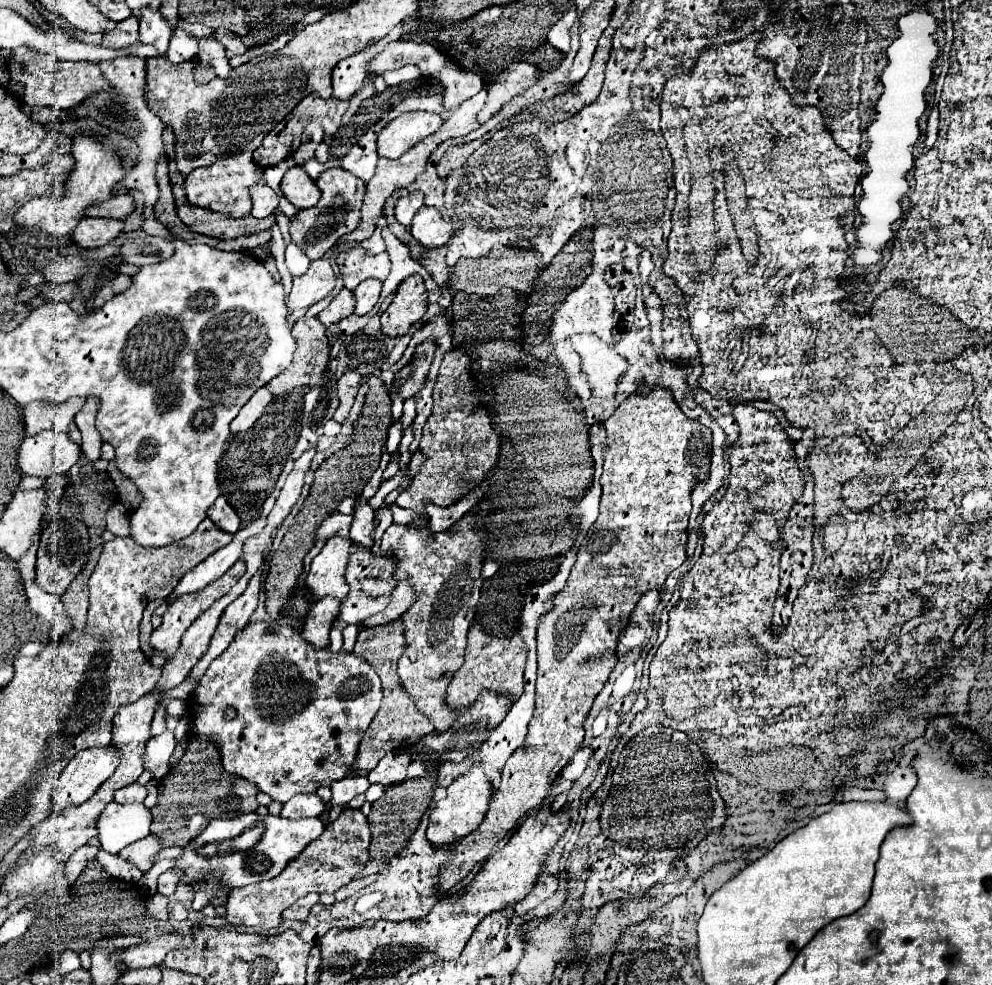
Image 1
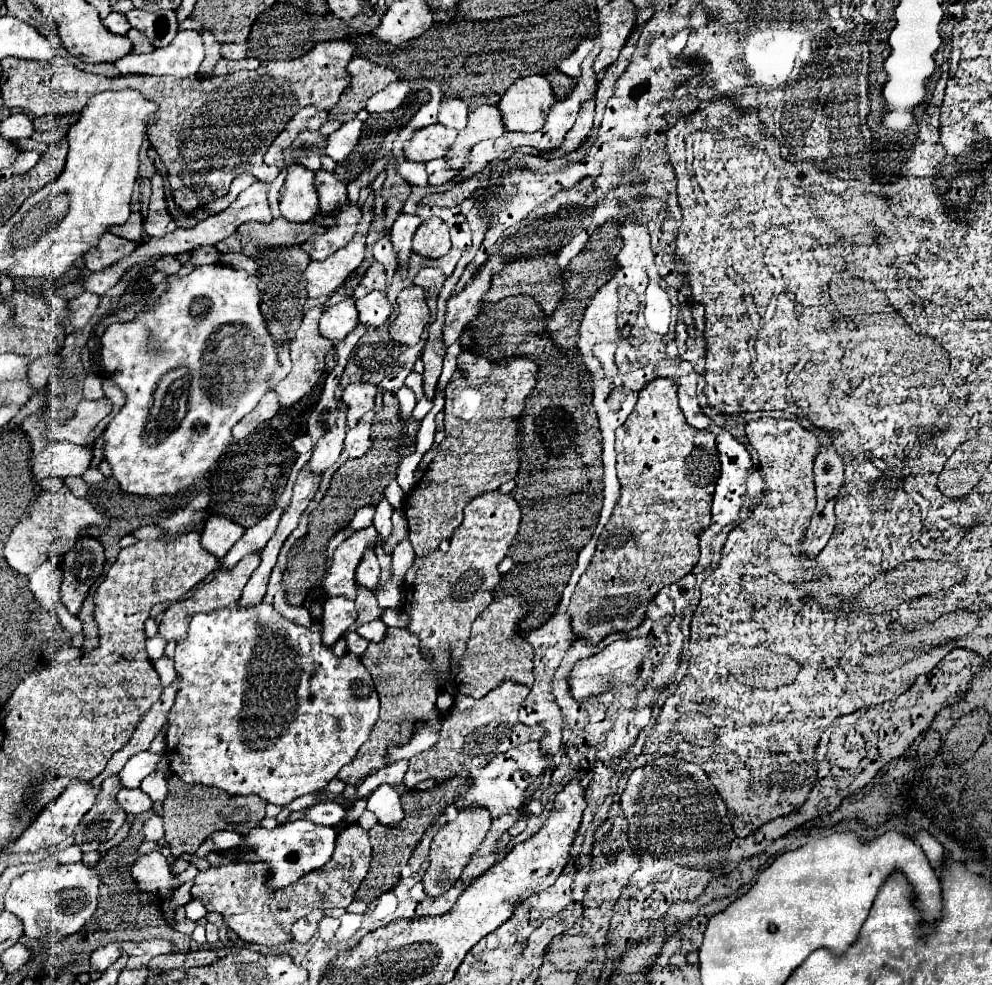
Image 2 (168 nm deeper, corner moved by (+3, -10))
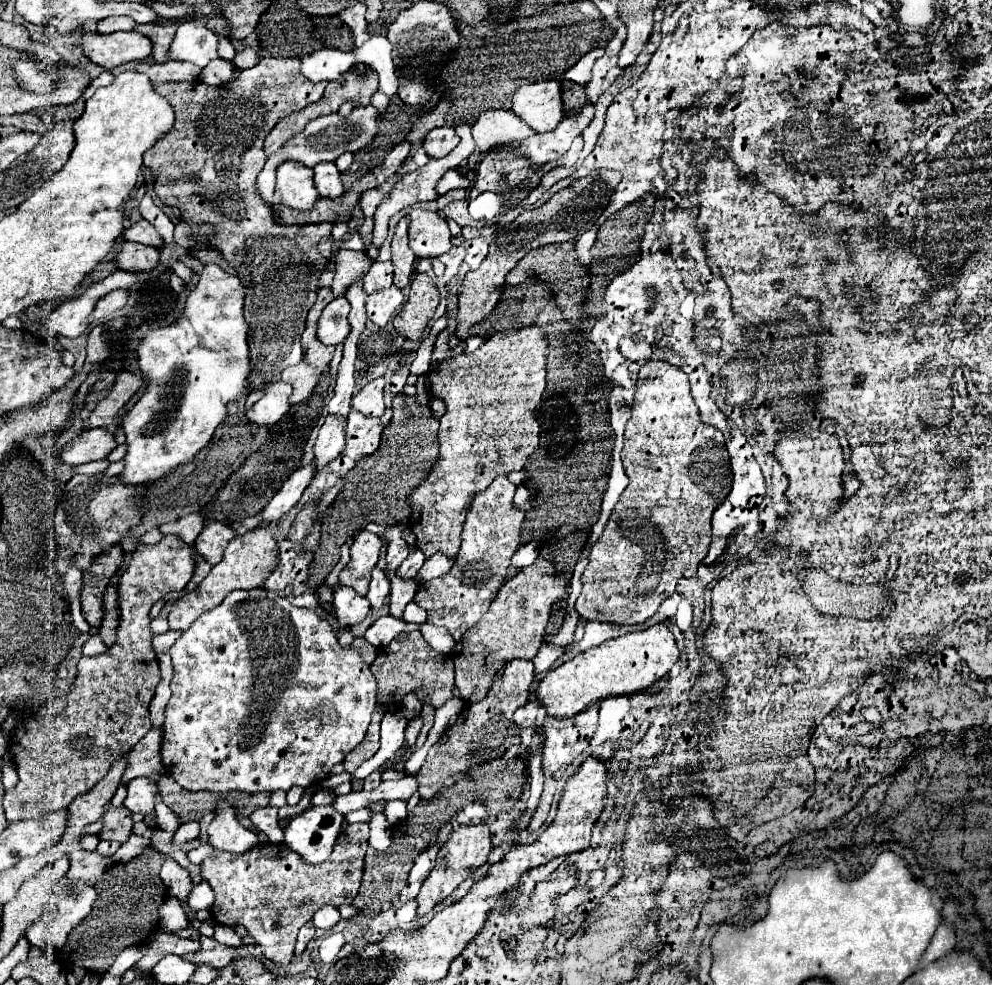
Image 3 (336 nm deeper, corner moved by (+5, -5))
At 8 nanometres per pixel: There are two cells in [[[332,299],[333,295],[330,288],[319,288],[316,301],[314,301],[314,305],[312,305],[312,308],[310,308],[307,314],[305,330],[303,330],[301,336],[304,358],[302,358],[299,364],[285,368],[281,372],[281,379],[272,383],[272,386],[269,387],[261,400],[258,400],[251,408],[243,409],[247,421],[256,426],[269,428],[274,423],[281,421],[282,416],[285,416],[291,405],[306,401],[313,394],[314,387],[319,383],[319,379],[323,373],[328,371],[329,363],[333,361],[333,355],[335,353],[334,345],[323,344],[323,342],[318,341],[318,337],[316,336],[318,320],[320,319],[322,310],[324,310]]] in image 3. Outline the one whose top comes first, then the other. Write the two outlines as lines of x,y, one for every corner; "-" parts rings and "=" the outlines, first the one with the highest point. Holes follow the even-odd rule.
319,288
316,301
307,314
305,330
301,336
301,346
304,358
296,365
289,366
281,372
281,381
292,386
289,404
294,405
306,401
319,383
323,373
328,371
329,363
333,361
334,345
323,344
316,336
318,320
322,310
333,299
330,288
=
279,380
272,383
261,400
258,400
251,408
243,409
245,418
256,426
269,428
281,421
282,416
285,416
291,408
289,404
291,393
292,386
287,382

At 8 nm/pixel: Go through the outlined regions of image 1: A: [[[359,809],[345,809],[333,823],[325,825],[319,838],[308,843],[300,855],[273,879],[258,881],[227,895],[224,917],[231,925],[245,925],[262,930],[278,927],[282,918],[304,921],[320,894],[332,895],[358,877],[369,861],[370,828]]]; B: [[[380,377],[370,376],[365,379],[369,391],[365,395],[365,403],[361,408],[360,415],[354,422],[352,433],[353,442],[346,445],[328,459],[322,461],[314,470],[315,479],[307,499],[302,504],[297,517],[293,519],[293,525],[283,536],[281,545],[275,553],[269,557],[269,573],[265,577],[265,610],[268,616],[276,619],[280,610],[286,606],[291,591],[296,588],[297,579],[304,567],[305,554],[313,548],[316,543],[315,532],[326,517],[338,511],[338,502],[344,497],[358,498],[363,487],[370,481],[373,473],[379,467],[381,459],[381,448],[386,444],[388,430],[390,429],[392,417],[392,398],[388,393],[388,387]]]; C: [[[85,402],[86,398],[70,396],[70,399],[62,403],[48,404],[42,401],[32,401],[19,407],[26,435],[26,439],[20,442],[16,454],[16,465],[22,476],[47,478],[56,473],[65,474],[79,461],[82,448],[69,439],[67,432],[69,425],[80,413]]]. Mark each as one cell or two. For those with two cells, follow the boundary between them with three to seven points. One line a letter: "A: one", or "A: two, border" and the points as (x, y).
A: two, border (319, 894), (311, 891), (300, 896), (281, 912), (282, 917)
B: one
C: two, border (66, 434), (50, 428), (26, 437)

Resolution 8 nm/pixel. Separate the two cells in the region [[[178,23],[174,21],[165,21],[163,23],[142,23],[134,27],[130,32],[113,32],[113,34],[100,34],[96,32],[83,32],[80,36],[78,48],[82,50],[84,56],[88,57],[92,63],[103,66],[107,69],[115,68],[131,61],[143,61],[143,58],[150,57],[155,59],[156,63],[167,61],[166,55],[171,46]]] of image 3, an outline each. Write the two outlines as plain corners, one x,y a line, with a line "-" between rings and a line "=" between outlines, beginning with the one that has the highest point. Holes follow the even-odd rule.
165,21
163,23
142,23
134,27
136,33
140,33
150,38
152,41
152,58
156,63
164,63
167,61
166,55
171,46
178,23
174,21
=
98,31
83,33
78,48
92,63
107,69
131,61
143,61
143,58
152,55
152,41
136,31
113,32
109,35

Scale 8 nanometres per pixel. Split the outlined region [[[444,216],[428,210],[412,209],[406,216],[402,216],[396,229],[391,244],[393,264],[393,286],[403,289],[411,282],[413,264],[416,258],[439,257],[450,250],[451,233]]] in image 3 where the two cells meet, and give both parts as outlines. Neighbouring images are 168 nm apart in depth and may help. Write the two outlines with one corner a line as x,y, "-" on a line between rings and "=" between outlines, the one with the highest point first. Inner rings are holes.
412,209
407,213
407,216
410,220
408,231
409,245
417,258
439,257
451,249
450,247
453,246
451,243
451,233
444,216
439,216
437,212
424,209
=
402,216
396,229
391,244
391,255
393,264
393,286
403,289
411,282
413,264
416,254
412,252
409,245
408,231
410,220
408,216

